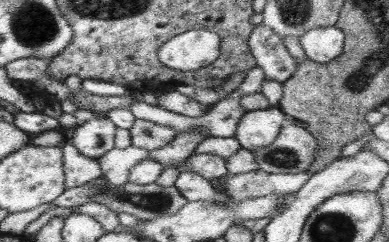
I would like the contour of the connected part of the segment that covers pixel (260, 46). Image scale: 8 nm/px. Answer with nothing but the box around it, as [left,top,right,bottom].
[249,22,296,83]

